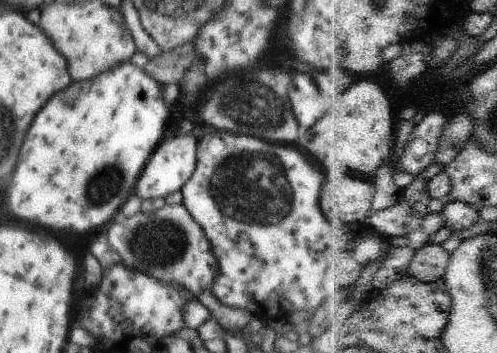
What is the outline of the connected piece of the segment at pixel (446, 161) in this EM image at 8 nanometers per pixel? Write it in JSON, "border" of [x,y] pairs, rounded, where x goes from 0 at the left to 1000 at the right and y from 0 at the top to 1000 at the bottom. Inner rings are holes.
{"border":[[[928,314],[899,343],[899,360],[895,360],[887,411],[883,411],[877,465],[895,476],[932,428],[952,377],[952,354],[954,346],[940,314]]]}

